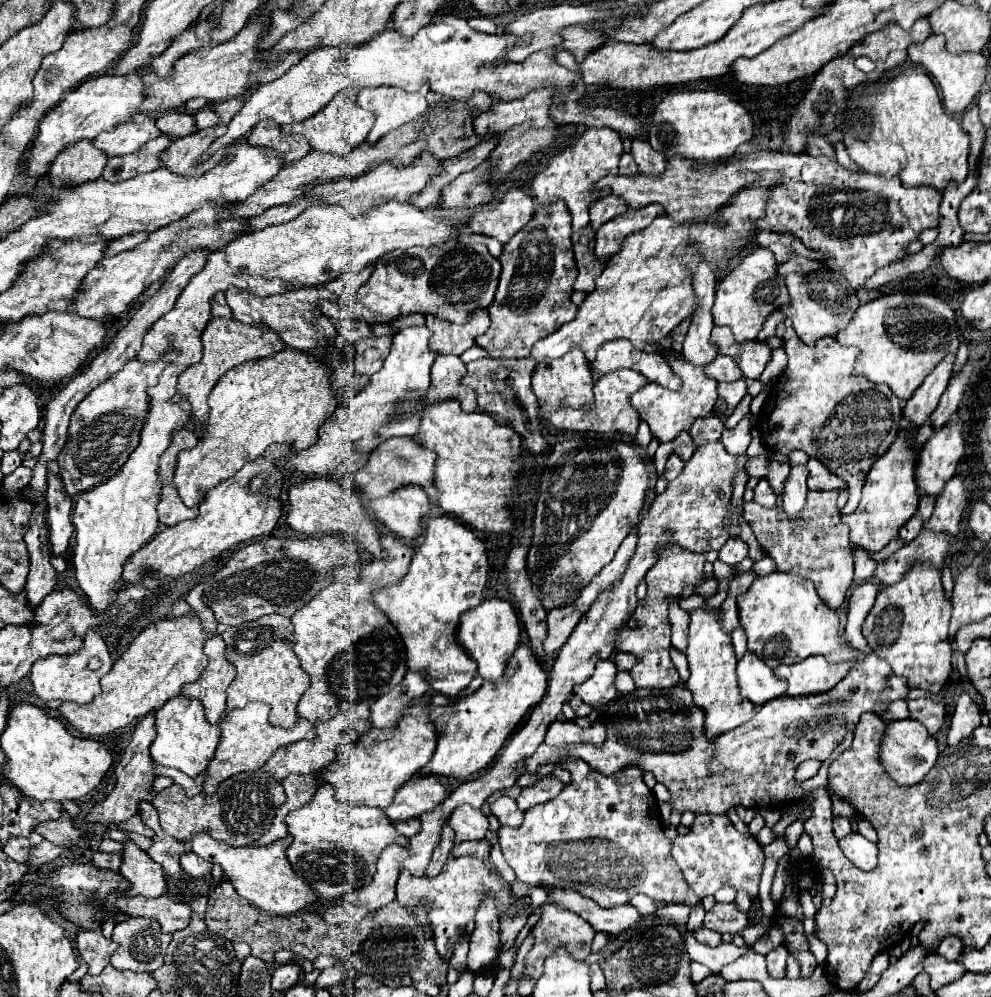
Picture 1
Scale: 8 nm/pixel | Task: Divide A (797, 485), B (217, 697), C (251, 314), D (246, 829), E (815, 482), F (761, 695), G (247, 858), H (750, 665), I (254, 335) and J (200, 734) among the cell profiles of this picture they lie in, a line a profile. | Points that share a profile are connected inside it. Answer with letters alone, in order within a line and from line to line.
A
B
C
D
E
F H
G
I
J

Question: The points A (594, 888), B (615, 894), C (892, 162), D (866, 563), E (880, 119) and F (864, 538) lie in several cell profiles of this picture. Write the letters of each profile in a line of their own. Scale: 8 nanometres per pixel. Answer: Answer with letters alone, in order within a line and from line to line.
A B
C E
D
F

